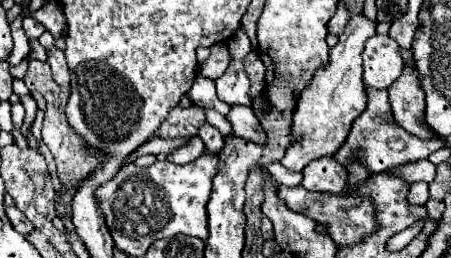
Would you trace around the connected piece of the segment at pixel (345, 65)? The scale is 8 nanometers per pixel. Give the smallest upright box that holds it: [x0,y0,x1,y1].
[281,16,375,172]

